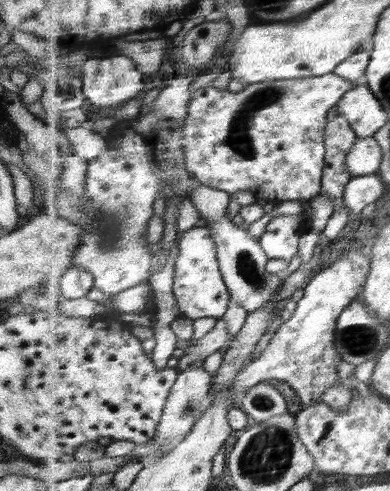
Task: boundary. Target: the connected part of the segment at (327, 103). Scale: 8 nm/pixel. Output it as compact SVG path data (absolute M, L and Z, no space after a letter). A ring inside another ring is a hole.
M333 72L324 76L299 78L299 79L285 79L285 81L266 81L258 84L249 84L241 93L221 90L214 86L208 86L196 91L193 99L190 101L190 112L186 126L184 127L184 148L186 153L186 163L188 170L194 173L202 183L214 188L229 192L232 196L237 195L239 191L250 191L256 196L258 202L265 199L266 202L274 204L282 200L304 200L311 201L317 198L322 190L322 181L324 180L325 166L327 165L326 156L327 144L325 137L328 137L327 117L329 111L336 109L341 99L347 95L353 88L358 85L367 85L369 83L368 77L365 75L359 81L351 81L337 75Z

